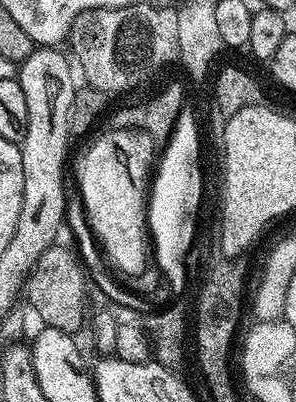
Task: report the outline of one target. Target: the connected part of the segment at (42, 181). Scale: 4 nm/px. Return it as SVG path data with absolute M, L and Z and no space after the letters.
M56 46L37 47L19 65L16 75L19 85L22 86L22 94L26 95L27 108L26 136L23 138L20 147L23 174L23 198L20 213L22 216L24 216L24 212L28 212L28 208L36 208L36 212L52 212L52 216L56 216L56 208L61 208L64 212L68 208L68 200L64 190L64 164L66 162L68 143L70 143L68 135L69 111L72 109L76 86L73 86L73 65L69 57L66 54L65 57L60 51L61 49Z

